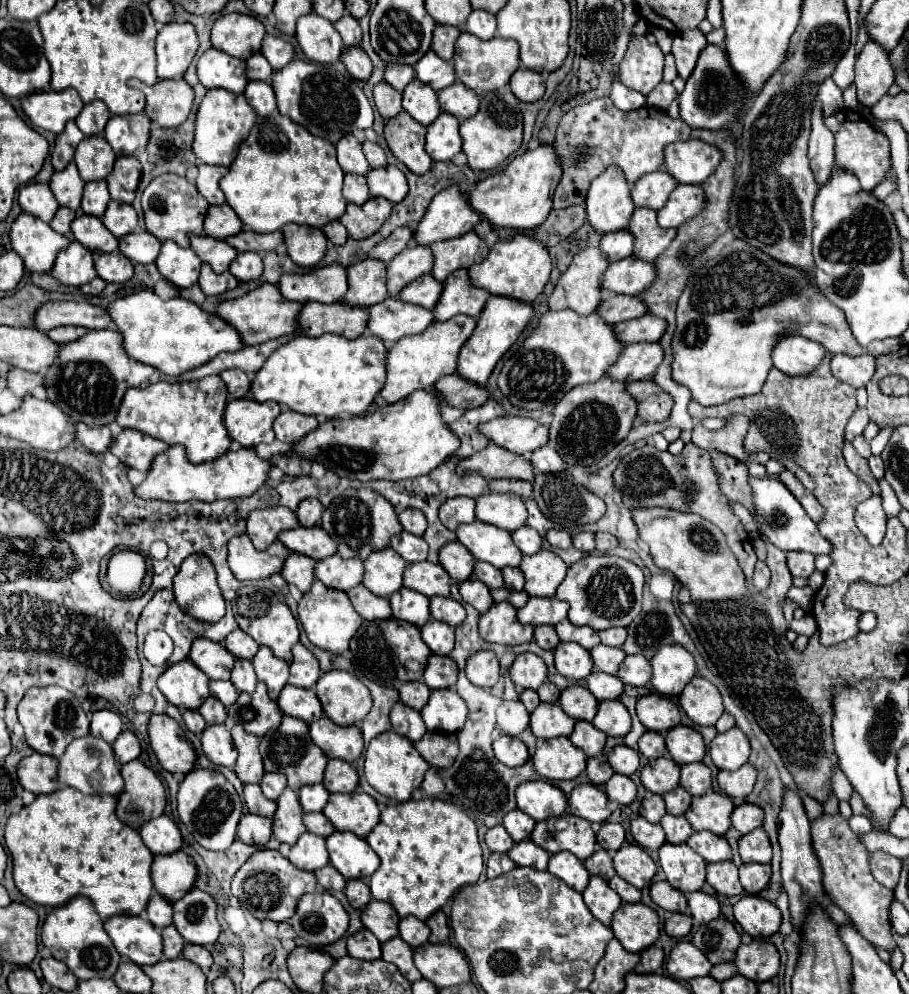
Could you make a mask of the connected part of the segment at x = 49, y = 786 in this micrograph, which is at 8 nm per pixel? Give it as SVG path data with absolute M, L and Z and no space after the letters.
M32 753L18 763L20 785L26 791L32 791L34 795L52 793L58 789L56 767L58 767L58 761L54 757L42 755L42 753Z

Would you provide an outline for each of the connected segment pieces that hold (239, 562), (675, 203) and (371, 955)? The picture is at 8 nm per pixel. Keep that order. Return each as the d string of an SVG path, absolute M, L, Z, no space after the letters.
M248 535L228 541L228 565L236 579L266 579L280 573L288 553L280 541L274 541L264 551L256 551Z
M678 185L674 193L670 193L666 207L658 211L660 227L678 227L680 223L692 219L702 211L704 191L700 185Z
M368 929L358 931L348 937L348 955L356 959L374 961L380 957L380 941Z

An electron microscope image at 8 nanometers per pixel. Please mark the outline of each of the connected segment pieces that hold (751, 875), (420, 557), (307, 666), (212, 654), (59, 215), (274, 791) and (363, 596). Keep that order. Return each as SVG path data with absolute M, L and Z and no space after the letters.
M748 863L740 867L740 883L746 893L758 895L770 881L772 869L770 865L758 865L758 863Z
M402 531L398 535L394 535L390 547L408 563L416 563L416 561L424 561L428 555L428 545L424 543L422 537L418 535L410 535L408 531Z
M296 643L292 647L292 655L294 659L289 665L288 683L296 687L314 687L314 683L318 681L314 679L314 673L318 673L320 677L318 659L302 643Z
M198 637L192 643L190 661L198 665L210 679L230 679L230 669L234 667L234 655L222 643Z
M60 207L54 215L54 219L50 221L50 227L56 231L56 233L62 233L62 235L68 235L70 233L70 223L72 219L76 217L78 213L72 211L72 209L66 209L66 207Z
M266 773L260 787L262 787L264 797L276 801L280 797L280 793L284 791L284 787L286 787L286 775L282 775L282 773Z
M356 585L354 589L350 589L348 597L362 619L388 619L392 615L388 599L370 593L364 585Z

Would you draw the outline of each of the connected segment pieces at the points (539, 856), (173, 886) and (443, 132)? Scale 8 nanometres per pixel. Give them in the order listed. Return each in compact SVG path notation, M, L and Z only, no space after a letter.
M526 839L526 841L514 843L514 847L508 851L508 857L520 867L534 867L538 871L546 871L550 853L542 851L542 847L534 845L530 839Z
M176 851L172 855L156 855L152 863L154 889L168 901L182 899L196 881L196 865L190 855Z
M440 113L434 123L430 123L426 133L426 151L434 161L450 161L462 151L462 137L458 133L460 121L450 113Z

